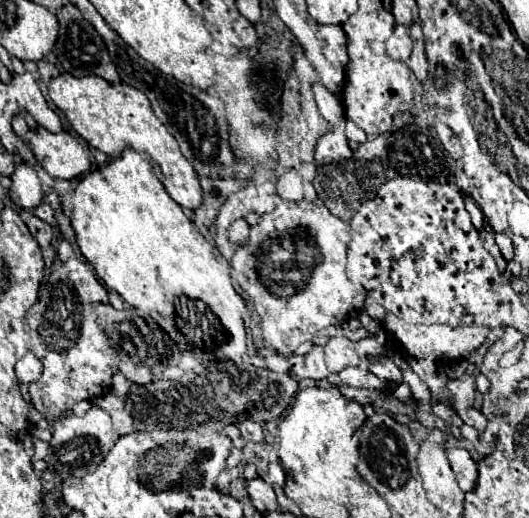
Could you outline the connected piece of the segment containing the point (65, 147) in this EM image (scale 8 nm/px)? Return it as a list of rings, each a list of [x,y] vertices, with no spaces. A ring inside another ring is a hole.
[[[31,129],[29,133],[23,135],[23,139],[27,141],[33,157],[37,163],[43,165],[43,169],[53,177],[53,179],[75,179],[75,177],[81,177],[89,171],[89,155],[85,151],[85,147],[67,131],[61,131],[61,133],[51,133],[51,131],[45,131],[45,129]]]

